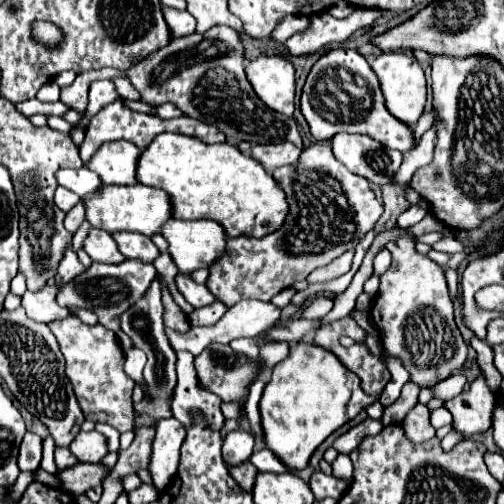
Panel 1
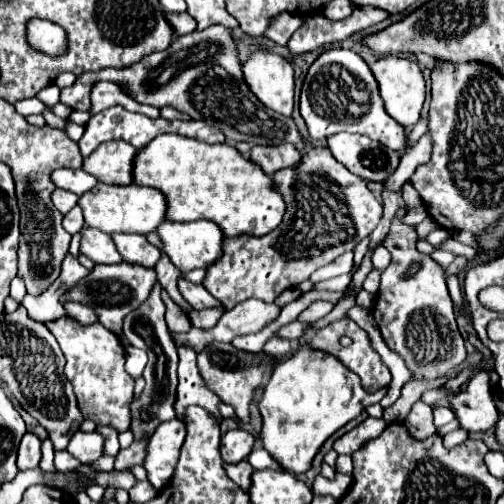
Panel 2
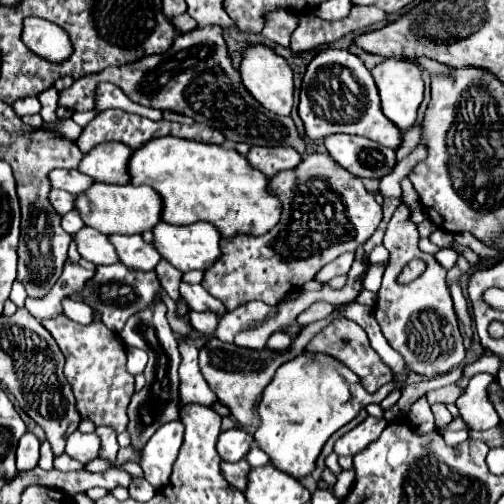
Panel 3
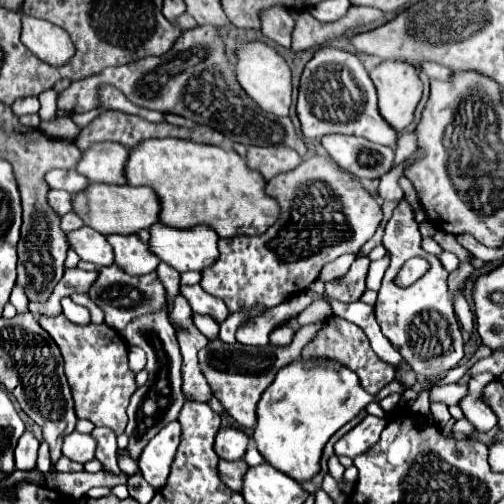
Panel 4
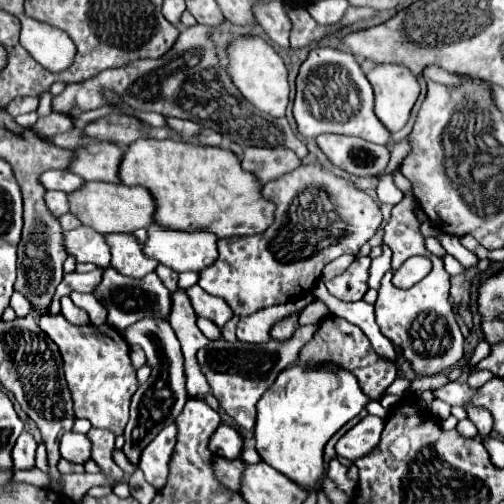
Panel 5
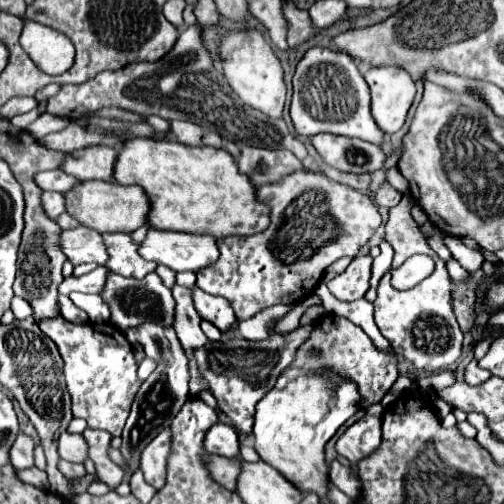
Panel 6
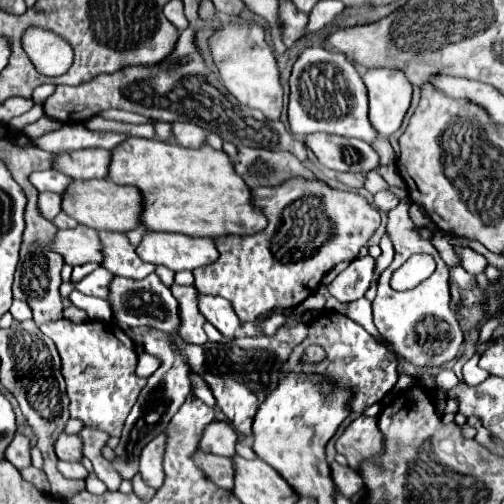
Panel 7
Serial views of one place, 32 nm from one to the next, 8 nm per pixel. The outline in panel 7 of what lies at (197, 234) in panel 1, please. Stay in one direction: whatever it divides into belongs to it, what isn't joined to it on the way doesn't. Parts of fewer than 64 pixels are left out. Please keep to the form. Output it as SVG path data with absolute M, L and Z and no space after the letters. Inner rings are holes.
M146 232L136 252L144 262L162 264L174 272L200 268L218 258L212 238L192 238L174 232Z

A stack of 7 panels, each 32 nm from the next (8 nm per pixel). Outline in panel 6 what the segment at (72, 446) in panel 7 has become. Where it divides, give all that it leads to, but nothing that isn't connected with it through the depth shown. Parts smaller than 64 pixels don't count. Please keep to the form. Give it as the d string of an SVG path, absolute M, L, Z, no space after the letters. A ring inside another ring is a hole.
M62 432L58 440L58 454L68 462L84 462L86 460L86 440L82 434Z

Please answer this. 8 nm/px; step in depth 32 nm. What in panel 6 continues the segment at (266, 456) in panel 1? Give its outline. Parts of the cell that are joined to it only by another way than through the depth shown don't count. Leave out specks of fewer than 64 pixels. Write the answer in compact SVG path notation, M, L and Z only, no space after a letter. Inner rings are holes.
M248 436L242 438L242 442L240 442L240 456L242 456L244 460L250 460L250 462L254 462L254 460L260 458L260 456L256 454L254 446L252 446L252 438L248 438Z

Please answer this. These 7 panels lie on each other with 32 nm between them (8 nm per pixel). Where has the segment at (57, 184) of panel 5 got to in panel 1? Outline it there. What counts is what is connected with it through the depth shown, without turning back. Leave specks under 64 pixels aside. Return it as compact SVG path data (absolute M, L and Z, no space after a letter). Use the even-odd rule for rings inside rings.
M86 168L60 170L60 172L56 172L56 180L58 180L58 186L64 186L64 188L76 192L80 198L86 196L86 194L96 192L102 186L100 178L94 172L86 170Z

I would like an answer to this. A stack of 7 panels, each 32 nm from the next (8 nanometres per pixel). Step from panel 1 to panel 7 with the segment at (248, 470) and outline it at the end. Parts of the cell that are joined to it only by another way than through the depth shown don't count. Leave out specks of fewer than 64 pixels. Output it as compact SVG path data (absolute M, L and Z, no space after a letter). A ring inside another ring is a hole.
M196 450L196 466L212 480L216 486L230 490L234 484L234 466L230 458L222 458L216 454L206 454Z

